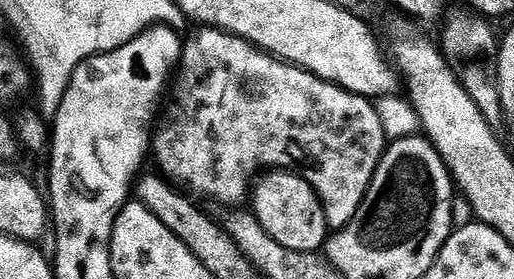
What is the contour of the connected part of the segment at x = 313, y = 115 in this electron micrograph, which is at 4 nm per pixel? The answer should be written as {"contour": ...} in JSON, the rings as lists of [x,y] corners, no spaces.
{"contour":[[[197,28],[194,30],[197,31],[190,38],[186,37],[181,47],[181,60],[171,82],[173,99],[170,100],[165,115],[163,115],[164,110],[160,115],[155,126],[155,133],[151,138],[151,154],[154,159],[157,157],[157,162],[161,165],[159,167],[160,173],[174,184],[182,182],[186,186],[186,188],[184,187],[186,191],[194,190],[194,192],[189,191],[194,195],[202,194],[203,197],[210,198],[213,202],[222,202],[225,206],[233,206],[229,208],[240,207],[237,205],[244,198],[246,201],[250,197],[251,187],[262,172],[297,174],[303,180],[307,180],[307,184],[311,184],[311,188],[321,197],[321,203],[325,209],[325,219],[329,222],[330,227],[334,231],[344,228],[351,220],[351,216],[355,216],[355,212],[359,212],[359,204],[363,204],[363,196],[375,176],[375,168],[379,164],[379,160],[385,155],[387,139],[383,132],[383,124],[379,124],[376,105],[368,98],[347,92],[335,84],[315,76],[310,70],[292,66],[290,62],[282,62],[280,58],[265,53],[258,46],[252,46],[246,38],[240,38],[234,34],[229,34],[226,30],[216,28]]]}

